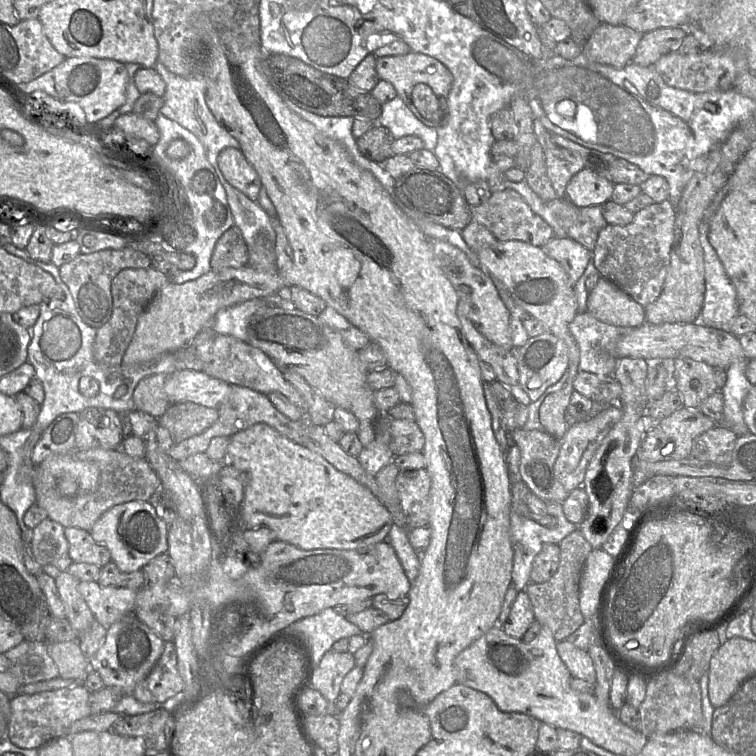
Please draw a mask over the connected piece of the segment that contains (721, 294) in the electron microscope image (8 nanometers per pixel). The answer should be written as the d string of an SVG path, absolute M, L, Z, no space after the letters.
M706 218L699 227L699 239L704 255L705 282L699 322L729 332L732 320L739 314L737 293L707 234L708 219Z

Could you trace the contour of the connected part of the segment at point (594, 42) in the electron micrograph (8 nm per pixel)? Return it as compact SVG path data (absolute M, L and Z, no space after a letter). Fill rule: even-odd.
M600 23L582 45L587 59L621 68L632 61L643 33L624 25Z

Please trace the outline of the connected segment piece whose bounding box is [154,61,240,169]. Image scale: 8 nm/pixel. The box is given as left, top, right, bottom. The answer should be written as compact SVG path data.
M160 61L156 63L154 69L166 84L164 104L160 113L192 132L204 145L209 163L214 169L219 169L217 158L220 151L226 147L240 148L240 144L218 123L208 108L205 101L207 90L205 76L181 77L169 71Z

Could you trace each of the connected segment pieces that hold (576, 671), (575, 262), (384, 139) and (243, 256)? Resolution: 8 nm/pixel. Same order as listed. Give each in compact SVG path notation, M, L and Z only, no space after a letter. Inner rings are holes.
M567 640L557 642L557 651L573 678L596 684L596 671L588 651Z
M554 237L541 247L565 270L572 285L575 285L591 261L591 251L570 239Z
M374 124L363 136L356 139L360 152L366 158L378 163L392 157L391 146L394 140L391 132L379 124Z
M232 226L218 239L212 253L211 270L241 268L248 264L248 247L241 230Z

